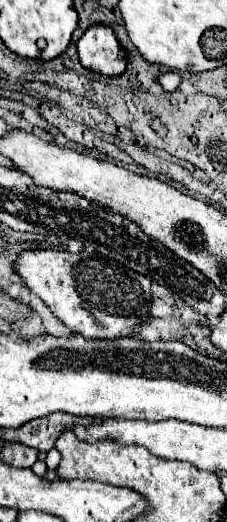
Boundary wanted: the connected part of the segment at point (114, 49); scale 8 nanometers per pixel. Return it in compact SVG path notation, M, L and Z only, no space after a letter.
M92 25L80 37L78 59L86 69L106 77L122 75L126 69L126 51L106 25Z

